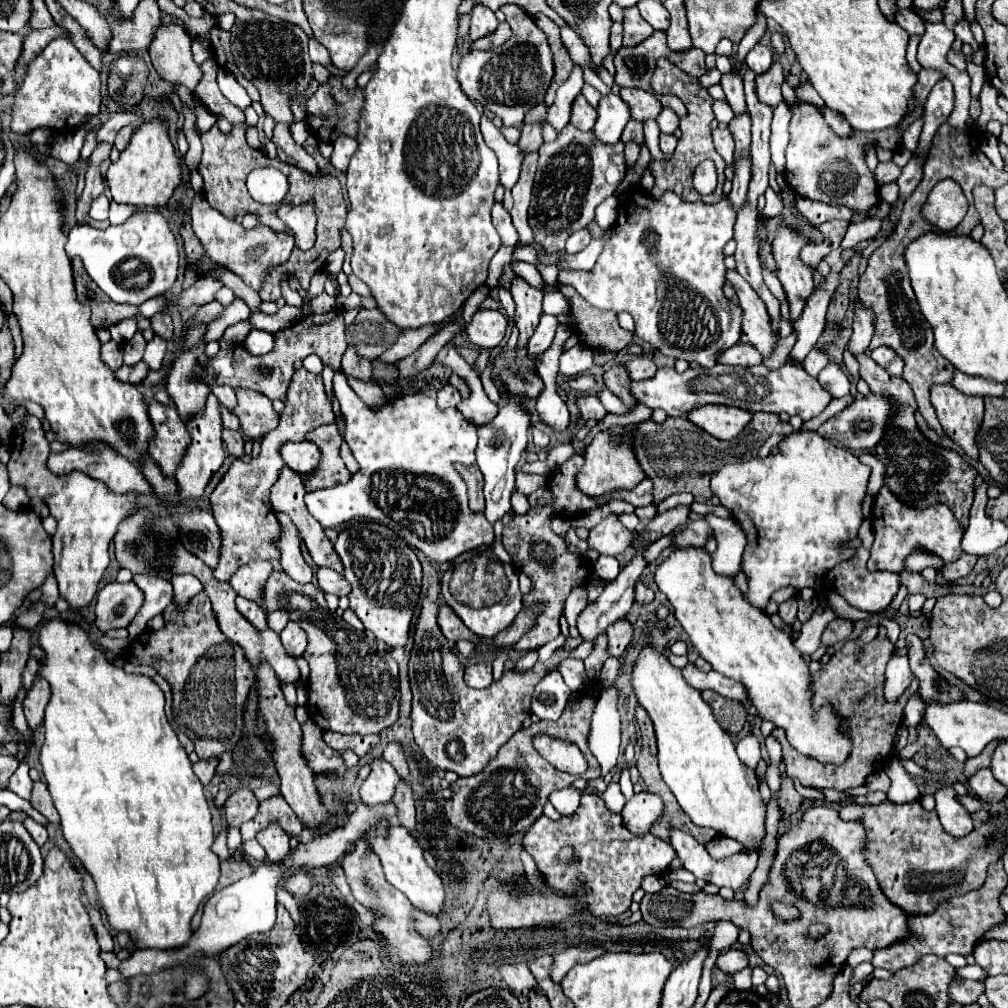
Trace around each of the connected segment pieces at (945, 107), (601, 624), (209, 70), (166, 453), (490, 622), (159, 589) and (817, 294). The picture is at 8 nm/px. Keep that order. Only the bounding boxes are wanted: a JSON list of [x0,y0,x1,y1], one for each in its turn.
[[914,78,954,158],[578,544,650,640],[194,58,244,124],[148,400,190,474],[442,564,522,638],[128,576,174,638],[790,272,840,366]]

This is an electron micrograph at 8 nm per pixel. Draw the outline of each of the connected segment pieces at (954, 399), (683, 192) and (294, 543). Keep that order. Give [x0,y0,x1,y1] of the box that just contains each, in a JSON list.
[[930,384,984,458],[650,58,726,204],[276,514,314,582]]

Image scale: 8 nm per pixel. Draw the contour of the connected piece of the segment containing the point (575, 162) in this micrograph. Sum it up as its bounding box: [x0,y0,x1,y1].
[528,126,624,254]

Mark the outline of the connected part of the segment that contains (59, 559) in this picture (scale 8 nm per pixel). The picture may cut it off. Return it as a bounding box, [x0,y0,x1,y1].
[8,414,138,610]

